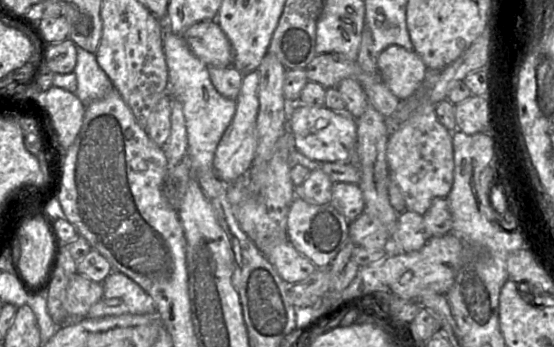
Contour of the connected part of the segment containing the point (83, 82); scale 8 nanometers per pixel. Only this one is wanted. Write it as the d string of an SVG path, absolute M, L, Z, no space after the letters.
M76 45L77 62L73 70L77 78L76 95L85 108L90 102L105 98L114 88L97 63L95 53Z

